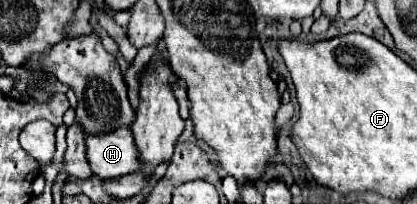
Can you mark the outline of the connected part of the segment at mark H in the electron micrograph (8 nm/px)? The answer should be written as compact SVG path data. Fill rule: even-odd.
M128 126L86 136L86 158L92 172L102 180L138 170L138 152Z

